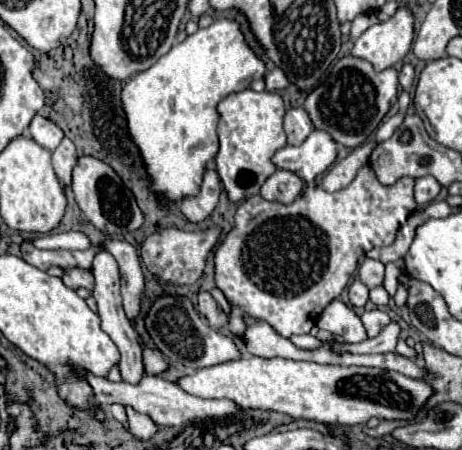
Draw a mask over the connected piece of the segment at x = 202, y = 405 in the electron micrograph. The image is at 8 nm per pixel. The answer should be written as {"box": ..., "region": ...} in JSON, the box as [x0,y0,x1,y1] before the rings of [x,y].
{"box":[87,374,241,426],"region":[[[87,374],[89,384],[95,390],[95,400],[99,404],[121,404],[121,406],[133,406],[137,412],[141,414],[149,414],[159,426],[181,426],[187,420],[195,420],[195,418],[225,418],[225,416],[233,416],[235,412],[241,412],[241,408],[231,402],[231,400],[207,400],[207,398],[199,398],[193,394],[187,394],[179,384],[173,384],[161,376],[143,376],[141,382],[137,386],[131,386],[127,382],[109,382],[107,378],[99,378],[93,374]]]}

